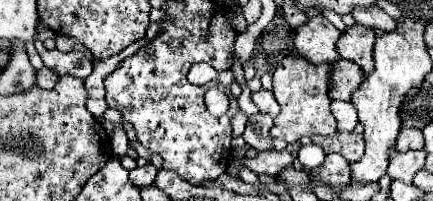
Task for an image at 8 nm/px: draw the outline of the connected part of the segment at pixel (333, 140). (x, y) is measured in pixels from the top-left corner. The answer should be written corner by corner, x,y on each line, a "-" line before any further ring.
335,132
333,136
313,136
313,144
321,146
325,150
325,154
331,152
339,152
341,156
345,156
349,162
355,162
363,156
363,134
355,134
355,132

